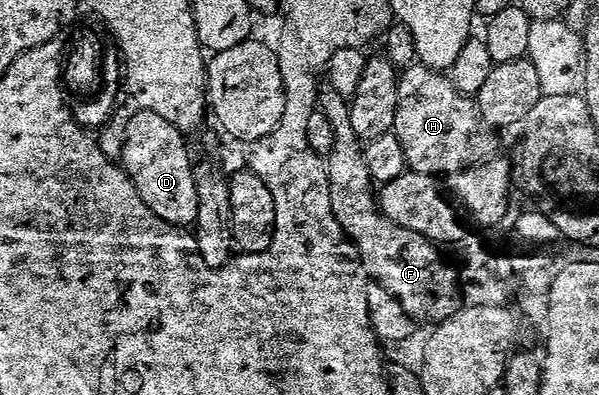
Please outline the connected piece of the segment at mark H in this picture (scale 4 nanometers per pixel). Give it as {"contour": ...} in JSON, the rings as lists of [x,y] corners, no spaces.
{"contour":[[[423,63],[412,64],[397,77],[397,105],[395,106],[394,134],[403,146],[403,158],[408,171],[422,172],[428,176],[444,176],[447,172],[462,172],[472,164],[490,159],[497,148],[497,140],[492,131],[483,123],[473,96],[464,96],[449,81],[444,71],[429,68]]]}

